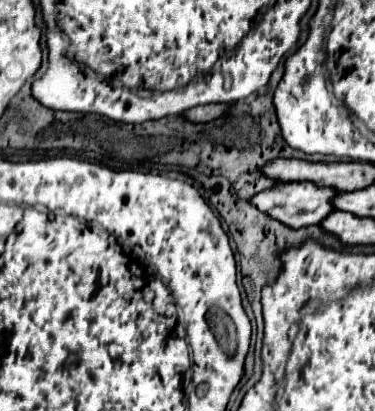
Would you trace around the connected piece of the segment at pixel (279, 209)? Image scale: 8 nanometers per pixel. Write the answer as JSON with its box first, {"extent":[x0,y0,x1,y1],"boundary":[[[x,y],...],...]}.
{"extent":[252,182,338,228],"boundary":[[[286,182],[276,186],[276,190],[266,190],[266,194],[256,194],[252,196],[252,204],[258,206],[258,210],[264,210],[264,214],[284,222],[286,226],[292,228],[302,228],[310,224],[320,224],[326,220],[336,208],[334,208],[334,198],[338,196],[338,190],[332,186],[316,186],[312,182]]]}

